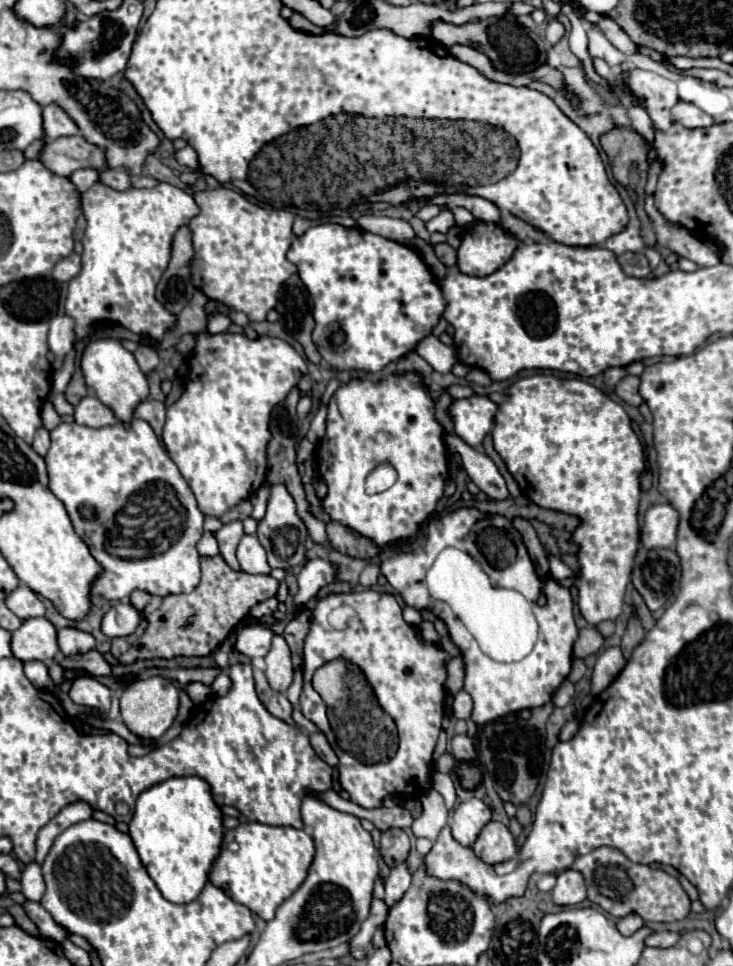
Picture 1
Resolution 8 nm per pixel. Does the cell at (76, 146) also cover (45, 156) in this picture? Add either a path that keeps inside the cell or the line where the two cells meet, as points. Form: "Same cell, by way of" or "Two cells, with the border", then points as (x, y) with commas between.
Same cell, by way of (59, 147)

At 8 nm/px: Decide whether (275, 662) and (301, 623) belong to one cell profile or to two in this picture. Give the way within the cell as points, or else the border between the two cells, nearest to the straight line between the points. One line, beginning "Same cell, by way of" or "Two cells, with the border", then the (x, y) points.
Two cells, with the border (283, 635), (291, 651), (293, 668), (295, 669), (295, 671)

